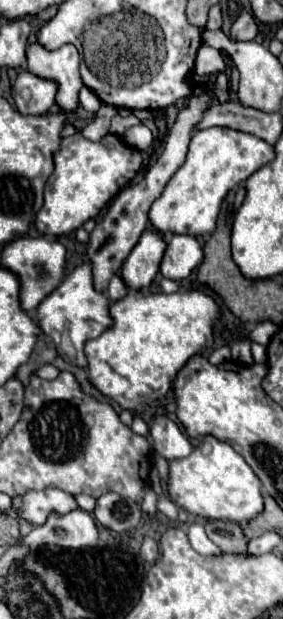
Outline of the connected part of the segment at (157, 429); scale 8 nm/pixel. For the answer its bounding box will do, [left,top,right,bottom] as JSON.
[150,417,192,461]

